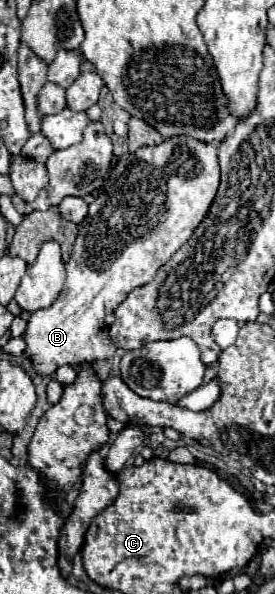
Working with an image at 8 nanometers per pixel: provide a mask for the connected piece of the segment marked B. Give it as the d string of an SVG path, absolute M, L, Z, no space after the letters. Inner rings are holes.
M175 136L175 138L171 138L171 140L165 140L165 142L159 144L159 146L141 148L139 152L135 152L135 160L133 160L133 156L129 156L129 158L131 158L131 160L119 158L119 162L117 162L115 168L111 170L109 178L105 180L103 188L99 190L99 196L97 196L95 202L89 206L87 218L79 224L79 236L77 236L77 240L75 240L71 260L67 262L67 278L65 278L65 286L63 286L61 296L59 296L49 308L43 308L43 310L39 310L39 312L33 312L31 318L29 318L29 322L27 322L27 332L23 334L23 340L27 342L27 352L33 356L33 366L35 366L35 370L37 370L39 374L43 374L43 376L53 374L59 366L65 366L65 364L71 364L71 366L75 366L75 364L85 364L85 362L91 364L91 362L99 362L99 360L109 360L109 358L113 358L117 346L109 340L109 330L105 328L103 318L105 318L107 314L111 314L111 312L127 298L127 294L129 294L131 290L135 290L135 288L139 288L139 286L145 286L145 284L149 284L149 282L155 278L157 270L159 270L163 264L167 264L167 262L171 260L171 256L193 236L195 228L203 222L203 218L207 216L207 212L209 212L209 208L211 208L211 204L213 204L213 200L215 200L215 194L217 194L217 188L219 188L219 162L217 162L217 146L215 146L215 144L199 144L199 140L191 140L189 136Z

